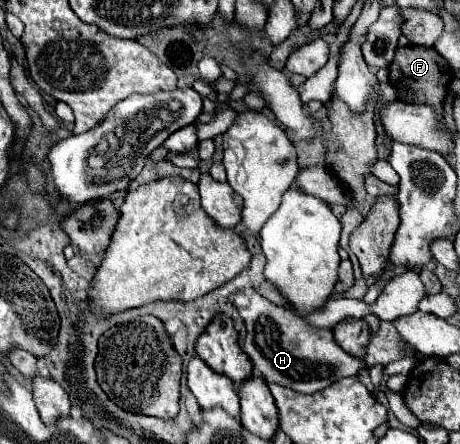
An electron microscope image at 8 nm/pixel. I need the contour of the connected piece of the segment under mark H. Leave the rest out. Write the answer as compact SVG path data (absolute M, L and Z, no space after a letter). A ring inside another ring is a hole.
M243 289L243 293L249 297L249 305L239 307L239 315L247 325L243 351L253 361L255 373L267 383L273 381L299 393L317 393L367 367L365 359L357 359L337 345L331 329L313 329L313 325L305 325L305 321L301 321L301 317L297 317L291 309L271 303L255 289Z

